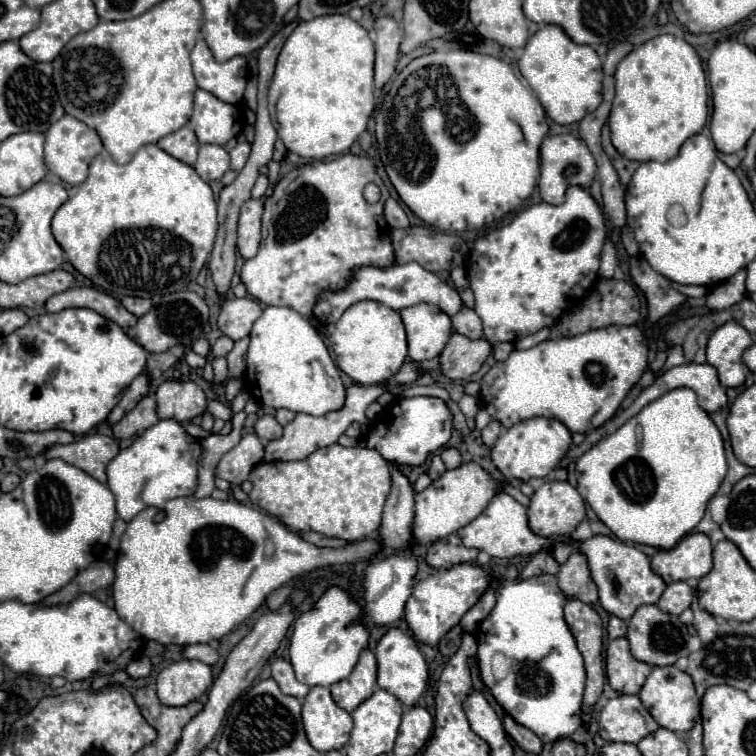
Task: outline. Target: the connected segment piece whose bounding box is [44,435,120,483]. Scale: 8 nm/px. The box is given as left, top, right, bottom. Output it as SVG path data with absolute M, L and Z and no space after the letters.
M86 435L72 445L56 445L44 453L46 459L58 457L84 469L88 475L96 477L100 483L106 483L106 467L120 453L118 441L108 435Z

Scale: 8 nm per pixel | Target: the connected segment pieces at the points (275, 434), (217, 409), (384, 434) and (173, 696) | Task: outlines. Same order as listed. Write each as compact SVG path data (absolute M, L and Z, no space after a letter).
M264 413L264 415L256 421L254 429L256 429L256 435L258 435L264 443L266 443L266 441L272 441L272 439L278 439L280 433L282 433L280 423L274 419L274 415L268 415L268 413Z
M210 399L210 401L208 401L206 413L210 413L214 419L224 419L224 421L230 419L230 415L232 415L230 407L224 405L224 403L220 403L220 401L216 401L216 399Z
M412 397L396 399L394 405L376 421L374 431L366 437L366 445L376 449L386 461L402 465L422 465L428 453L444 449L452 433L452 415L446 403L438 397Z
M182 659L168 665L156 677L156 693L164 705L180 707L200 699L212 685L212 669L202 661Z

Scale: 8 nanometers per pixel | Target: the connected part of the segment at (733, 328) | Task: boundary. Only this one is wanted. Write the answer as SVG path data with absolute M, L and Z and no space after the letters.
M736 321L720 325L710 335L706 347L708 363L716 367L718 379L724 387L738 387L744 383L742 353L750 345L752 345L750 333L742 325L736 325Z

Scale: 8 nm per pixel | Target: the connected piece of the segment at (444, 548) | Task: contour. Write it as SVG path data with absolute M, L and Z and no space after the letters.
M450 535L438 543L432 543L426 553L426 563L434 569L450 569L458 563L474 563L478 549L462 545L458 535Z

